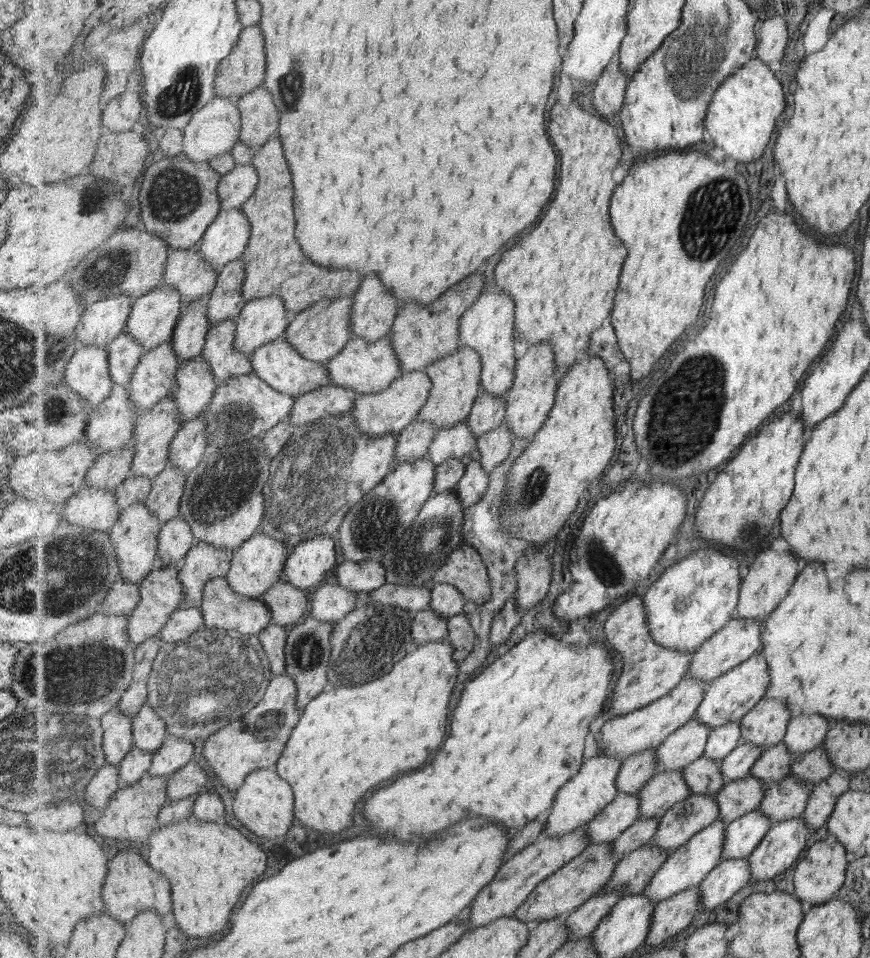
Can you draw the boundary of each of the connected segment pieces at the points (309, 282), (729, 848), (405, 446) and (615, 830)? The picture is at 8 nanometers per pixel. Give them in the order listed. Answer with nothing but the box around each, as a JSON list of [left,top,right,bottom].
[[242,132,364,319],[723,809,773,861],[395,419,438,465],[588,791,640,844]]

